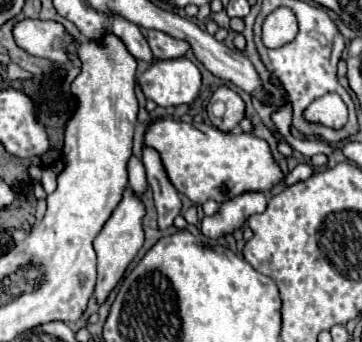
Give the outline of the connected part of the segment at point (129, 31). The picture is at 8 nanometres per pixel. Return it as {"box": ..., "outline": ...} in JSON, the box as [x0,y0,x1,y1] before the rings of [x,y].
{"box":[112,16,154,62],"outline":[[[114,16],[114,24],[112,24],[112,32],[120,38],[124,38],[124,44],[128,48],[128,52],[136,58],[136,60],[144,60],[144,62],[152,62],[154,56],[152,56],[152,50],[146,42],[146,38],[142,36],[140,28],[124,18],[116,18]]]}

